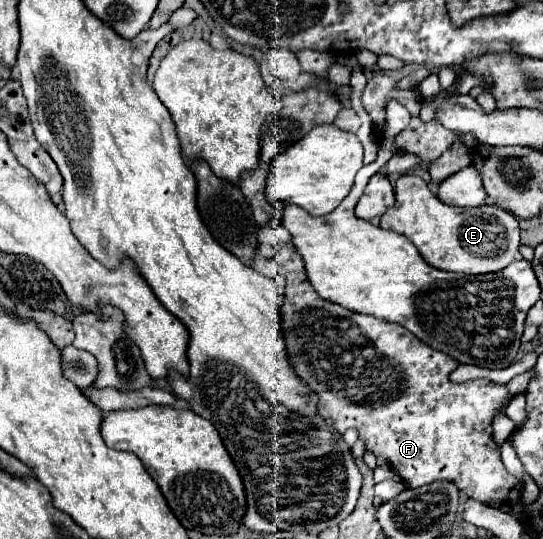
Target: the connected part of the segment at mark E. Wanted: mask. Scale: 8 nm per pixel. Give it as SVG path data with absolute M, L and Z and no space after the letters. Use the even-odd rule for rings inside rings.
M403 174L395 182L395 196L395 204L381 216L381 226L407 236L425 256L425 262L437 270L487 274L499 272L523 258L519 252L517 218L495 204L483 204L477 208L447 206L429 190L423 178L413 174Z

